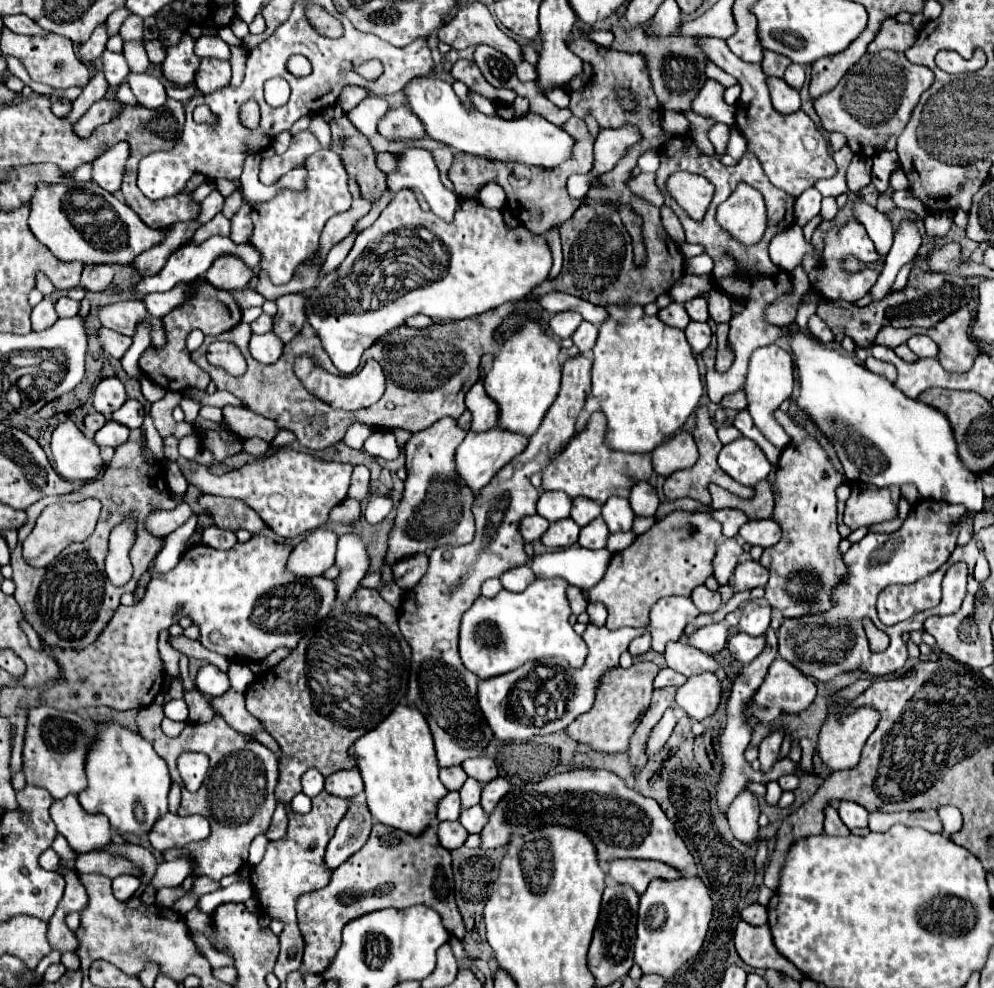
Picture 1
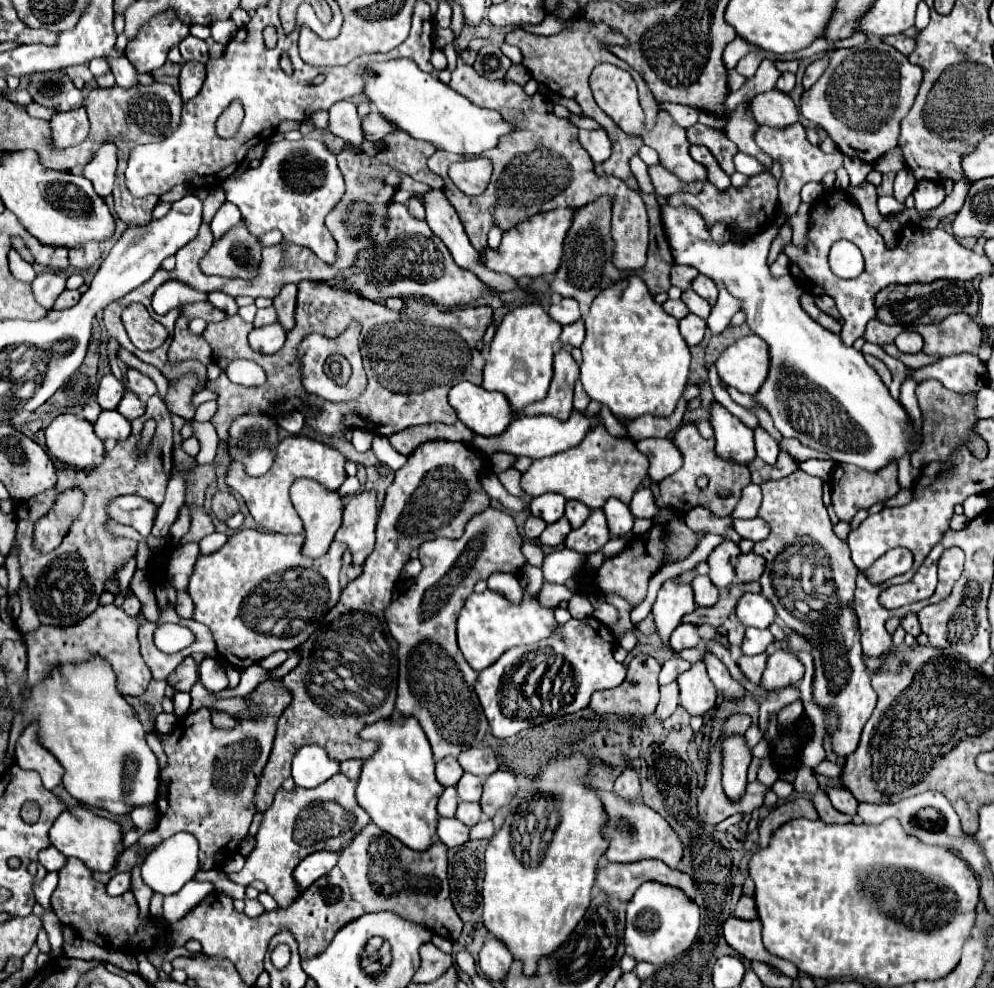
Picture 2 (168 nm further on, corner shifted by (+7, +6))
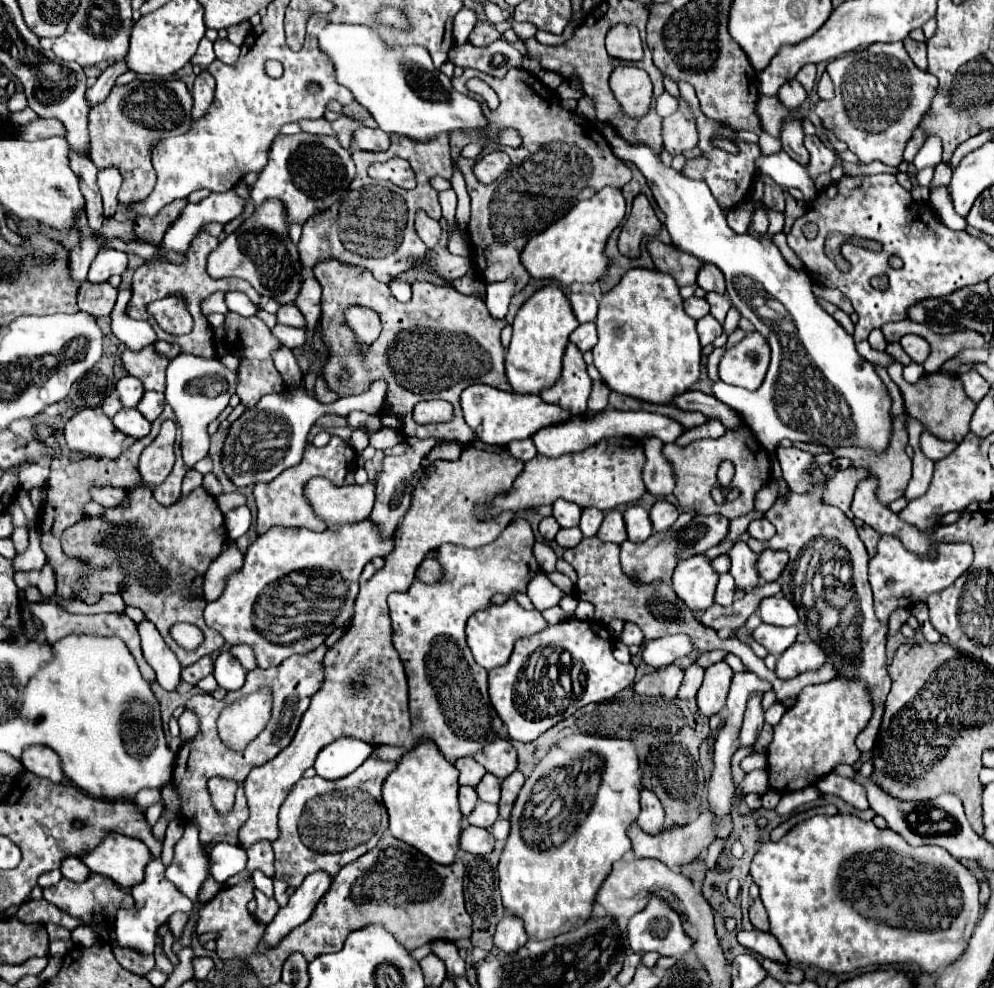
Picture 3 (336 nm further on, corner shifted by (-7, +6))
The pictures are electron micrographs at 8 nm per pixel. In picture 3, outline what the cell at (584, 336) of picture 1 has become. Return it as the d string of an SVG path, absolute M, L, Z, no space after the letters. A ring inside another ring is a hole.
M582 323L578 329L572 331L570 341L580 349L580 351L588 351L596 345L598 335L596 335L596 323Z

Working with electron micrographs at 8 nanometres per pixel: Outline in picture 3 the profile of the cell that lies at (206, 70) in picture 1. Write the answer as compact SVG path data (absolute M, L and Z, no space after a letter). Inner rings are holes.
M204 69L196 81L194 81L194 89L192 89L192 97L194 97L194 107L192 107L192 117L198 119L202 117L214 97L214 77Z

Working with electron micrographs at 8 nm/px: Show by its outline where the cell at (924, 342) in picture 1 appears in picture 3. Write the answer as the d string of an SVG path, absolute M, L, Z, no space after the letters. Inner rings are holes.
M906 335L906 337L902 337L900 345L912 357L914 363L924 363L926 357L930 355L928 341L924 337L918 337L918 335Z

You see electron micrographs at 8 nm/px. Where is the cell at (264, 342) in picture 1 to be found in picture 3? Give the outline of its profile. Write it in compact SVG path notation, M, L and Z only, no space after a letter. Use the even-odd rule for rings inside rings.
M276 325L272 329L272 335L288 349L296 349L296 347L302 347L304 341L306 341L306 335L304 335L304 329L300 327L286 327L286 325Z

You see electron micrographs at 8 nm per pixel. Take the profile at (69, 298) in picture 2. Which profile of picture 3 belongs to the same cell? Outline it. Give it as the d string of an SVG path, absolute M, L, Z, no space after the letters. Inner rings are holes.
M84 281L78 289L78 307L80 311L86 311L94 317L110 315L114 303L116 303L118 291L108 283L88 283Z

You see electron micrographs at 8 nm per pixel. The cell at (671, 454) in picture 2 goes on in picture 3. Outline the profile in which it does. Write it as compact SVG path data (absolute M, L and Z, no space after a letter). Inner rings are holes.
M656 437L644 441L644 453L646 453L646 465L644 465L644 481L646 489L656 495L656 497L666 497L674 491L674 467L670 461L666 461L662 453L664 443L658 441Z

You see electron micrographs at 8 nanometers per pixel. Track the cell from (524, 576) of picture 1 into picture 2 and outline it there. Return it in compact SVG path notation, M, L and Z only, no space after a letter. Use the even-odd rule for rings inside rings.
M492 573L492 577L488 577L488 589L492 589L494 593L500 593L512 605L520 605L520 601L522 601L522 589L520 589L516 575Z

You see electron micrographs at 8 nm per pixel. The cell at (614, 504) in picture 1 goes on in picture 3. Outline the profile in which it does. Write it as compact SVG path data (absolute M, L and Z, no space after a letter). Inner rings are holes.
M630 505L624 511L624 523L628 531L628 541L632 543L642 543L652 535L652 523L650 523L648 511L642 509L640 505Z

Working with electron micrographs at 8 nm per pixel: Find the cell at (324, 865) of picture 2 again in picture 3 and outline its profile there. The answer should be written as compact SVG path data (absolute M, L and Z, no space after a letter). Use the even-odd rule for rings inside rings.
M310 873L310 877L304 879L304 883L292 893L286 907L280 909L280 913L274 917L274 921L266 927L264 941L260 943L260 949L276 945L282 937L286 937L294 927L302 925L314 911L316 903L322 899L322 895L328 891L332 883L332 877L328 873Z

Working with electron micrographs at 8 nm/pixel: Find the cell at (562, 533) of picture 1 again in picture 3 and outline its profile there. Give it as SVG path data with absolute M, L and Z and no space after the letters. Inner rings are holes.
M570 527L570 529L560 529L558 531L558 537L556 537L556 543L560 545L560 547L576 547L578 543L580 543L580 539L582 539L582 531L580 531L580 527Z

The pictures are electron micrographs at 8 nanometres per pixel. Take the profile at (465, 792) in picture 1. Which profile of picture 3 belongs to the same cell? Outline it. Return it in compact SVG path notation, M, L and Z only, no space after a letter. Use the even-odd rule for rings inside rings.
M486 773L482 777L482 781L476 785L476 793L480 797L480 801L486 803L498 803L500 801L500 779Z

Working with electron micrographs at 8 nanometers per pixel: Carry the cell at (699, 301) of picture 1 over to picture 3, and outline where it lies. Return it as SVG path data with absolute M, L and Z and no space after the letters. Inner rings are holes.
M708 293L706 301L710 305L710 315L716 317L720 323L724 323L724 317L730 309L730 299L726 295L718 295L718 293Z

